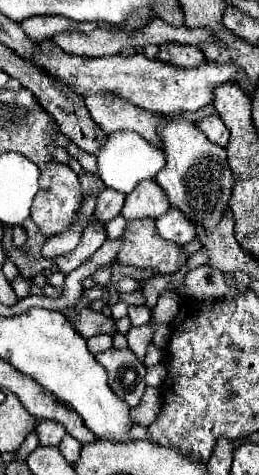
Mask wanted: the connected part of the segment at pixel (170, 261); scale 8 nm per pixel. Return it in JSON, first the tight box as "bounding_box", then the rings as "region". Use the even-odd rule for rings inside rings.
{"bounding_box":[117,218,187,274],"region":[[[143,218],[127,222],[117,262],[121,266],[153,270],[155,274],[175,274],[185,268],[187,254],[183,246],[167,242],[157,234],[155,220]]]}

